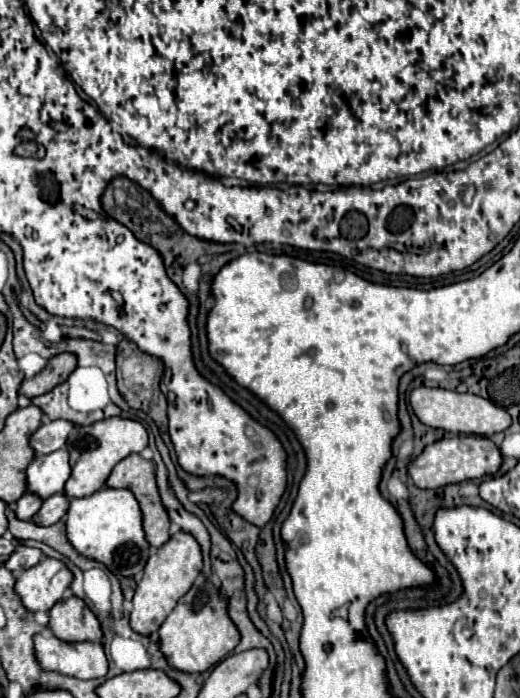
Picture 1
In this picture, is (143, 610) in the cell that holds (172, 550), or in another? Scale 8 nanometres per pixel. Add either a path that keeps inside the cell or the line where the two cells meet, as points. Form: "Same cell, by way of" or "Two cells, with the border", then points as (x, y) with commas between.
Same cell, by way of (155, 579)

